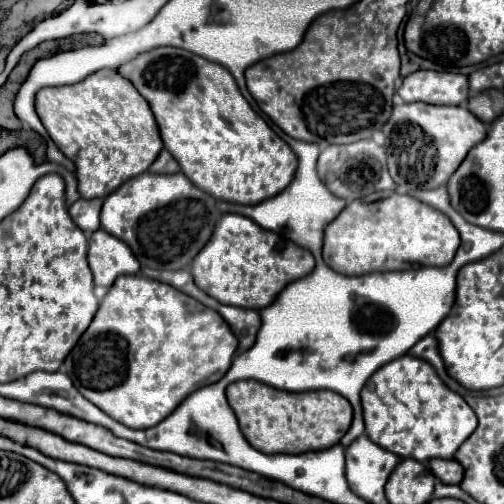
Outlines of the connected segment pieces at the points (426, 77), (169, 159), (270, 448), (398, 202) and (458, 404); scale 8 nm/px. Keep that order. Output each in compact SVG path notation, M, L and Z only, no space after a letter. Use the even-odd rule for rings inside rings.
M417 70L403 78L399 96L405 102L427 102L427 104L463 104L469 98L467 76L453 72Z
M161 150L159 158L151 164L149 170L155 174L175 174L175 172L179 172L179 164L167 150Z
M241 380L227 386L227 400L237 414L247 442L265 454L303 454L339 444L351 426L353 408L347 398L331 390L285 392L263 382Z
M391 194L385 200L365 204L353 200L325 228L323 260L329 268L347 276L399 270L401 264L445 266L459 248L459 232L451 220L413 196Z
M409 354L391 360L365 382L361 404L367 422L367 436L377 446L401 458L413 458L419 462L453 458L457 448L477 428L477 416L471 406L443 384L427 360Z

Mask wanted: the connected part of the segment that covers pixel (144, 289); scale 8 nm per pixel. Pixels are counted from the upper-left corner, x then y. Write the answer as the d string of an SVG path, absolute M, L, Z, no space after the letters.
M121 276L109 288L87 332L65 358L61 372L71 378L85 398L113 420L135 430L145 430L165 420L191 392L221 380L233 362L237 344L229 324L191 296L151 278Z

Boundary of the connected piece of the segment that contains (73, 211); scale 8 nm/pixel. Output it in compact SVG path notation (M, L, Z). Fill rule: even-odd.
M79 198L71 208L69 208L69 214L73 218L73 222L83 230L83 232L95 232L101 222L99 222L99 214L101 214L101 206L103 206L103 200L101 198L93 198L93 200L85 200L85 198Z

